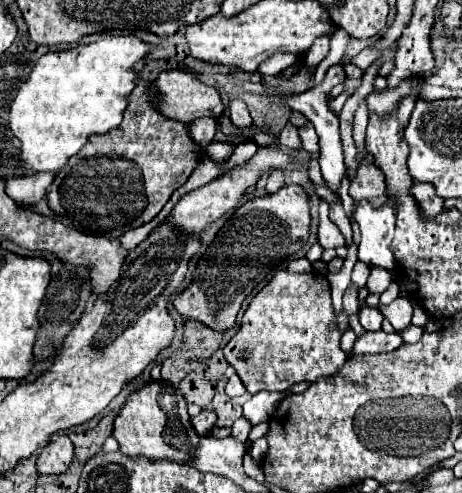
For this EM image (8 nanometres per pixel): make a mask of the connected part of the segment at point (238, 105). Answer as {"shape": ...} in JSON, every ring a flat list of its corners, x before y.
{"shape":[[231,100,229,110,231,110,231,116,229,116,229,118,231,118,231,122,233,122,237,128,249,128,249,126,253,124,247,106,245,106,241,100]]}

